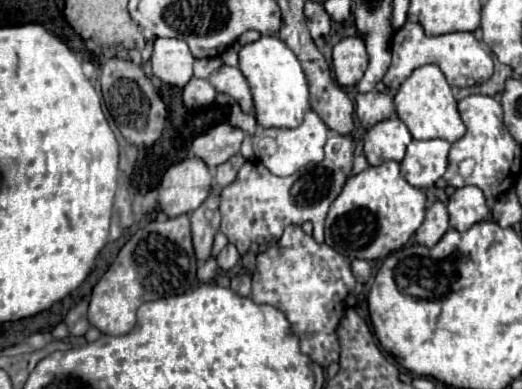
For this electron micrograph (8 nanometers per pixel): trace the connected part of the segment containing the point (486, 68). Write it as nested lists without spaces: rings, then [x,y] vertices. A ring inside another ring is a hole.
[[[406,22],[402,28],[398,28],[398,32],[392,38],[392,64],[386,72],[386,76],[382,78],[382,82],[388,88],[396,90],[422,64],[436,64],[444,72],[448,84],[458,86],[458,88],[488,82],[492,76],[492,68],[494,68],[490,54],[484,50],[480,40],[474,38],[472,32],[452,32],[452,34],[442,34],[442,36],[426,36],[420,24]]]

